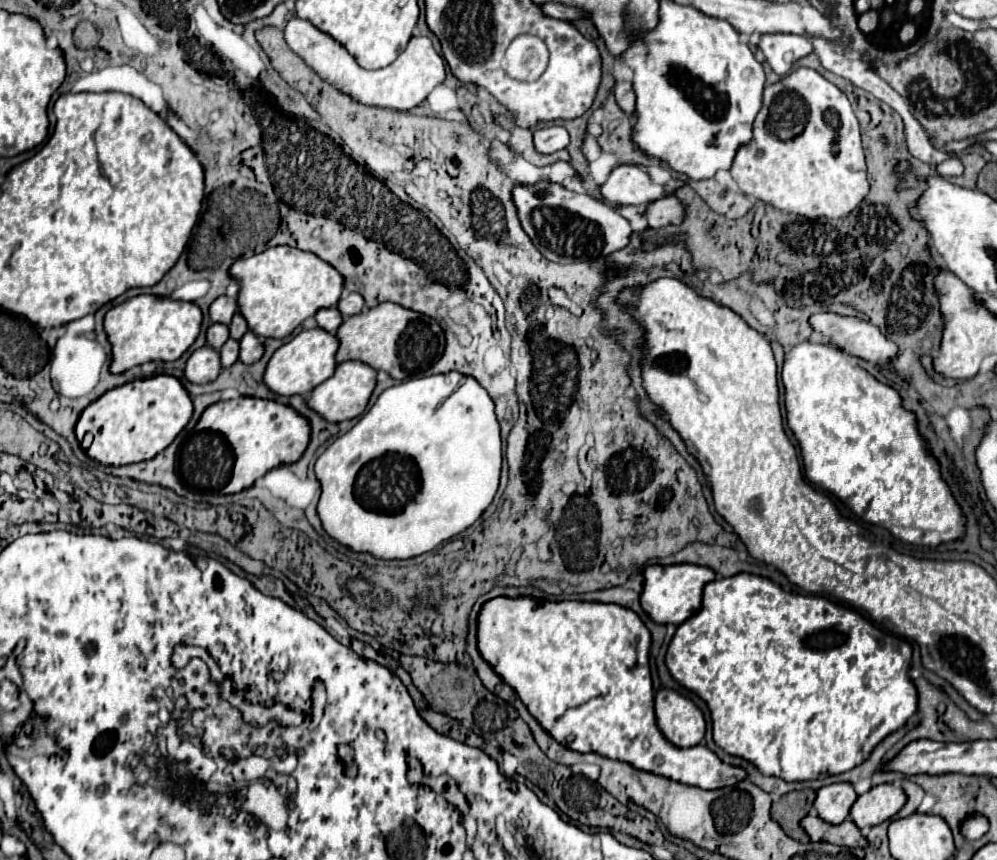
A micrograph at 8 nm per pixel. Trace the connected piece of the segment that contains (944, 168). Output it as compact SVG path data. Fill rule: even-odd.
M957 156L945 160L945 162L941 162L937 166L937 174L941 174L941 176L961 176L963 170L965 168L963 168L963 164L961 164L961 160Z

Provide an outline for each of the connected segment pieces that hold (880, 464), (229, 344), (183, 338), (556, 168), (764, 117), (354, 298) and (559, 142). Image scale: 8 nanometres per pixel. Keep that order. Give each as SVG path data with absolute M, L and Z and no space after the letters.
M809 340L795 344L785 354L781 382L785 386L787 424L799 442L809 482L845 500L861 520L883 526L895 538L909 544L937 546L965 536L961 508L941 478L939 464L925 450L923 438L917 432L915 414L903 410L901 398L893 388L877 382L861 366L853 366L851 358L839 348Z
M229 338L225 344L223 344L223 348L219 350L219 354L221 354L221 364L227 368L227 366L233 366L235 362L237 362L237 358L239 358L239 340L233 340L233 338Z
M135 296L113 306L105 314L105 332L113 346L111 372L121 374L151 360L177 360L199 336L203 312L195 302L179 302L161 296Z
M557 160L557 162L549 164L549 170L551 170L551 174L549 174L549 182L561 184L561 186L565 186L565 180L581 182L579 172L577 172L569 162L561 162L561 160Z
M803 66L783 76L783 80L767 86L763 92L763 106L753 124L751 144L743 144L735 154L731 176L743 194L773 204L779 210L805 218L847 216L869 192L859 122L847 96L819 72Z
M345 290L343 296L341 296L341 300L339 300L339 304L337 304L337 308L339 308L339 312L341 312L345 318L349 318L349 316L355 316L355 314L363 312L365 300L363 300L361 294Z
M549 126L535 132L535 148L541 154L553 154L557 150L567 148L569 134L563 126Z

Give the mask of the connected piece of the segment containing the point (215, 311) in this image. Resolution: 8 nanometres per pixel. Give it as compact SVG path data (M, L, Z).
M219 296L209 308L211 322L219 322L219 324L229 324L235 312L237 312L237 300L229 296Z

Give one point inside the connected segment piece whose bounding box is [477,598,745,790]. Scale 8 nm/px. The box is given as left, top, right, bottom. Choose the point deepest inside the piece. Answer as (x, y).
(582, 669)

